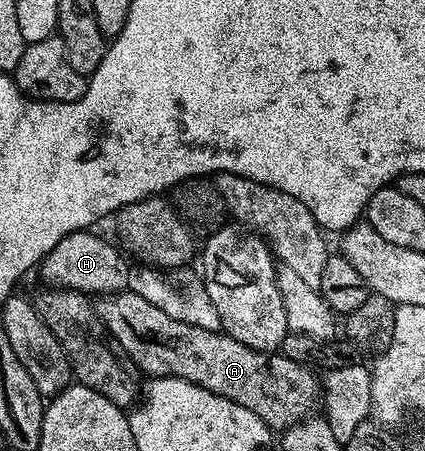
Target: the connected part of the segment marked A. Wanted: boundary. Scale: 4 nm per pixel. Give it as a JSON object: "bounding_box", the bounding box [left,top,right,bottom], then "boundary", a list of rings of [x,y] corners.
{"bounding_box":[93,289,321,429],"boundary":[[[134,289],[119,291],[116,295],[104,295],[94,300],[93,306],[97,317],[105,325],[105,329],[111,334],[116,341],[121,345],[121,349],[129,358],[131,358],[135,366],[139,368],[140,372],[147,377],[162,377],[165,375],[172,375],[178,379],[189,381],[193,385],[201,385],[205,389],[209,389],[209,393],[217,393],[221,397],[225,397],[229,401],[233,401],[237,405],[245,405],[245,409],[249,409],[249,413],[257,413],[257,417],[261,417],[261,421],[265,421],[265,425],[272,429],[286,429],[293,426],[294,423],[300,423],[303,419],[308,418],[312,414],[311,411],[316,410],[317,404],[321,399],[321,379],[317,374],[314,375],[310,371],[308,364],[298,363],[297,360],[290,360],[289,357],[280,353],[268,353],[266,351],[254,351],[245,345],[241,345],[241,341],[237,341],[232,335],[224,333],[222,330],[216,329],[210,331],[204,327],[198,327],[192,323],[187,323],[183,319],[174,319],[169,317],[169,313],[165,313],[165,309],[157,309],[157,305],[153,305],[147,300],[146,294],[140,293],[139,295]]]}

